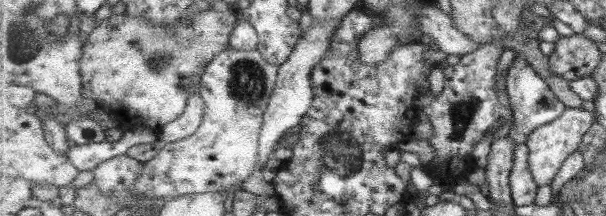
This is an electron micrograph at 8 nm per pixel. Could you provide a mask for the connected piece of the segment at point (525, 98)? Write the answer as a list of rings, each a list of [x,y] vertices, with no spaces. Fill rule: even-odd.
[[[517,54],[517,59],[513,60],[513,66],[508,71],[506,78],[507,94],[511,112],[514,117],[513,128],[507,135],[514,141],[515,146],[526,144],[529,136],[538,128],[559,119],[568,108],[550,88],[548,81],[543,79],[535,68],[528,62],[523,54]]]

